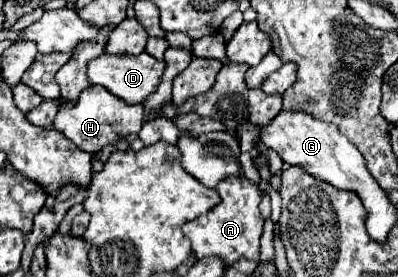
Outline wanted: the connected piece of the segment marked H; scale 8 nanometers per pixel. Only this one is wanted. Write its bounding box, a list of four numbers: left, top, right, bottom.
[53,85,143,153]

